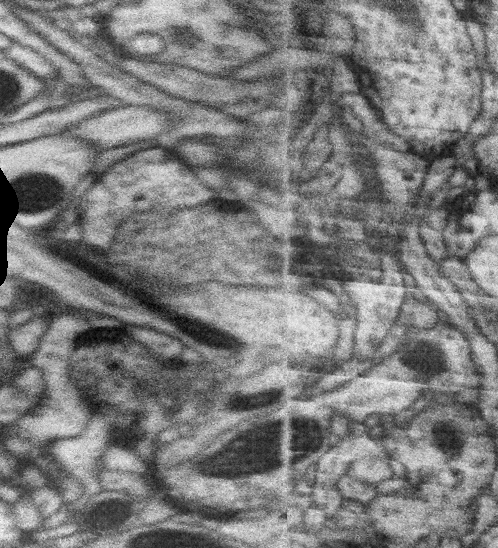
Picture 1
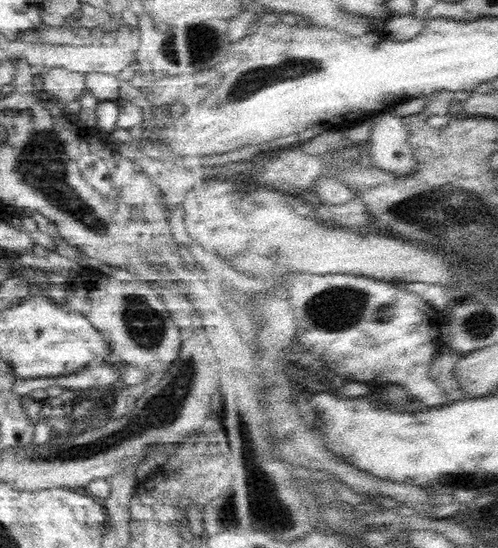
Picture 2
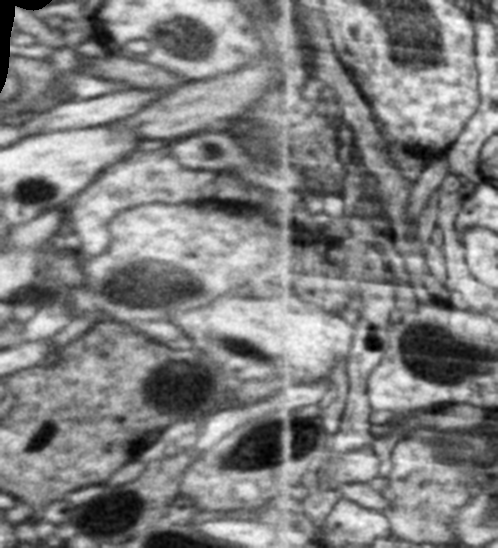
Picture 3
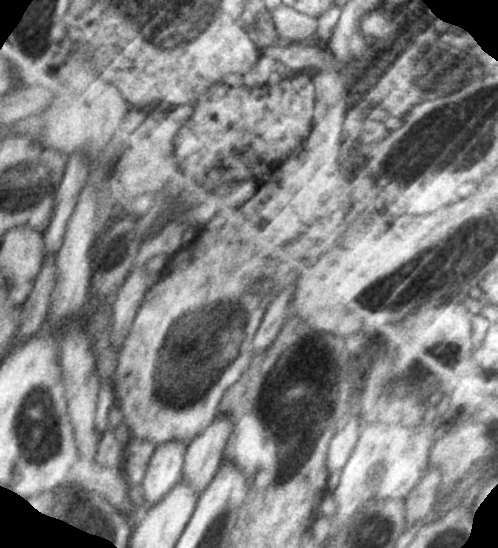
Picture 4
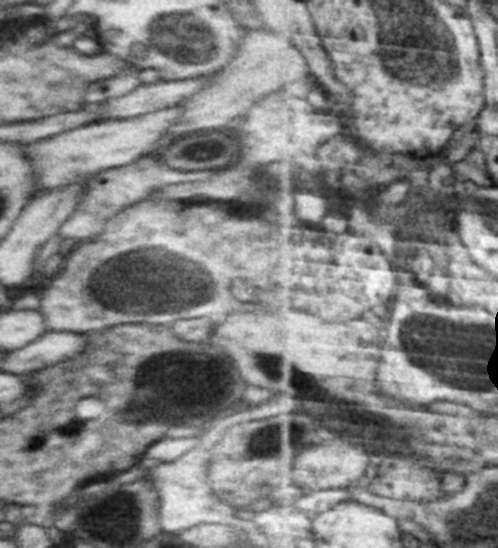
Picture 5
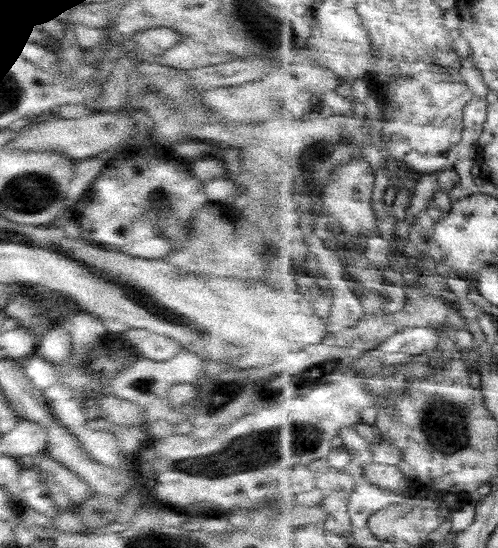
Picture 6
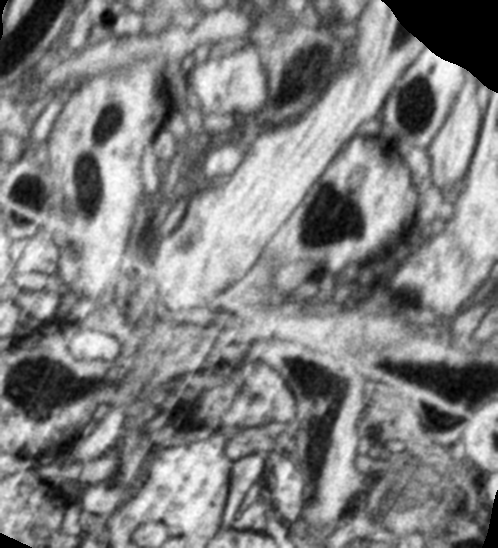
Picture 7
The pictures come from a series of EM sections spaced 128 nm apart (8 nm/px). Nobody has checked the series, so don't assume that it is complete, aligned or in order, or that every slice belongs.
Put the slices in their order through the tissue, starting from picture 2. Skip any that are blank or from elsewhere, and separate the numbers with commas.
2, 7, 6, 1, 3, 5, 4

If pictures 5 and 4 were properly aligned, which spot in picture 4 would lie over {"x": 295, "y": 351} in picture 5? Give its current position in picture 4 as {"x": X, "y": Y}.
{"x": 338, "y": 283}

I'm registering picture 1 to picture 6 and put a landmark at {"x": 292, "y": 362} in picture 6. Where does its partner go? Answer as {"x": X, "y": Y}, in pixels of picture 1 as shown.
{"x": 292, "y": 362}

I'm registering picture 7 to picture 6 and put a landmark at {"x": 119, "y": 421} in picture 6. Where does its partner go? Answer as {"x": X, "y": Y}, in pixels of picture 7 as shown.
{"x": 170, "y": 94}

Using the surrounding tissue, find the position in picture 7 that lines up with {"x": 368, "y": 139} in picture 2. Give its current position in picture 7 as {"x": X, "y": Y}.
{"x": 199, "y": 101}

